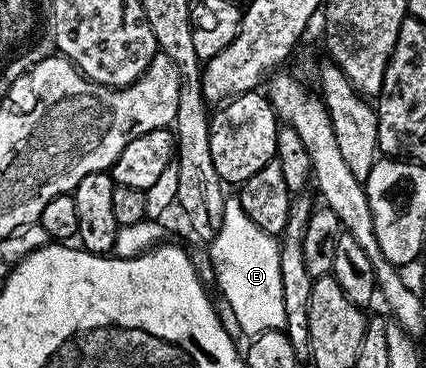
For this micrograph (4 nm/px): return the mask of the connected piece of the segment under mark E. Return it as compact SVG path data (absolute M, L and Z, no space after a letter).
M231 195L224 203L224 222L220 233L209 243L211 248L211 267L205 261L199 261L197 268L199 276L209 281L215 272L215 281L219 284L221 297L233 307L234 314L241 325L244 335L254 335L273 331L285 330L285 299L281 299L281 259L279 258L280 242L272 234L261 231L249 215L245 215L245 207L241 207L238 196Z

